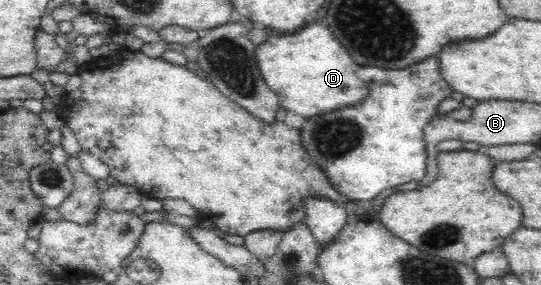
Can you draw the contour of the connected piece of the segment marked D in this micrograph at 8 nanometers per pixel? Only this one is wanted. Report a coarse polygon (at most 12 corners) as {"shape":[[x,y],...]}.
{"shape":[[325,25],[256,45],[280,107],[304,118],[367,95]]}

